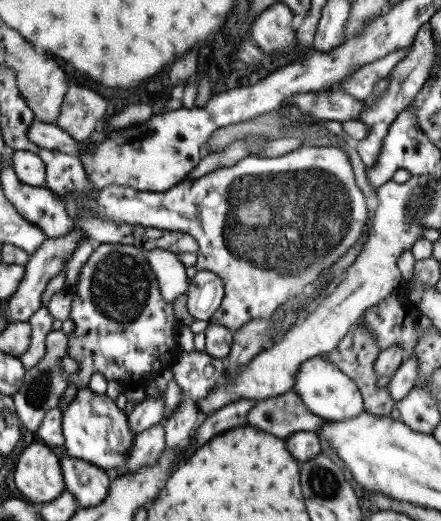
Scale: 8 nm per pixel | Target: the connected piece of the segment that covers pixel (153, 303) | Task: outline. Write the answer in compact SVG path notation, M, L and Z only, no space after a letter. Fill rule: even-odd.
M109 242L95 245L85 265L80 269L68 319L73 322L74 330L67 334L66 353L77 360L79 369L66 379L67 386L57 402L57 408L61 412L67 409L71 399L75 399L75 395L83 387L87 387L91 373L99 372L106 381L120 382L122 385L137 384L147 373L169 368L178 354L175 343L179 325L173 315L172 303L167 303L161 297L146 253L137 247Z

